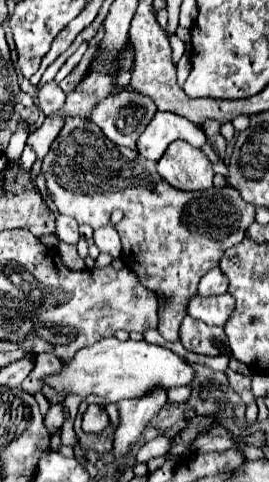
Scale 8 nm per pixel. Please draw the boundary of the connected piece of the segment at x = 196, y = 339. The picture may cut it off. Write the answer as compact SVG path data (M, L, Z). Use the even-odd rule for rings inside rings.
M185 317L179 327L179 341L187 351L199 355L217 355L217 341L223 341L225 333L219 327L209 327L203 321L195 321L193 317Z

